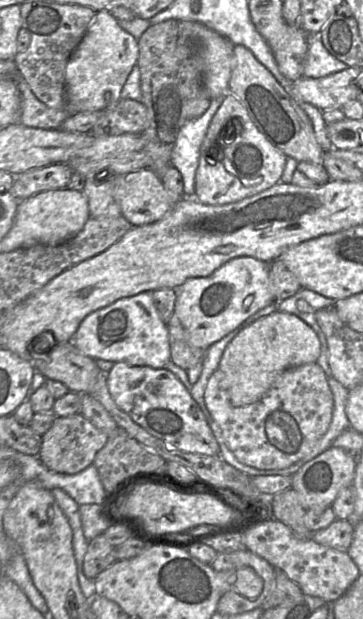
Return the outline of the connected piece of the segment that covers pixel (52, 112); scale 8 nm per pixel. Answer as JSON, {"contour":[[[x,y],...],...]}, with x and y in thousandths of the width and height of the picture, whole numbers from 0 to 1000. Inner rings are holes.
{"contour":[[[52,116],[50,147],[58,174],[52,199],[91,207],[163,208],[196,186],[182,176],[146,176],[107,163]]]}

